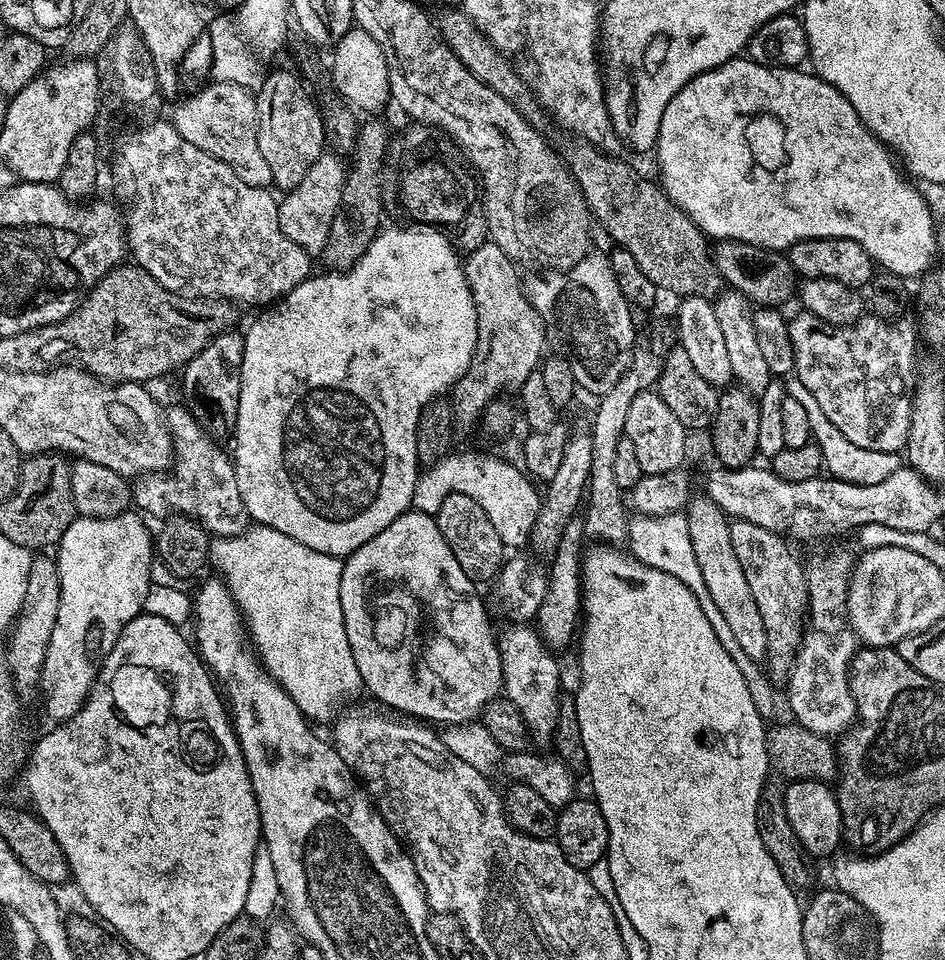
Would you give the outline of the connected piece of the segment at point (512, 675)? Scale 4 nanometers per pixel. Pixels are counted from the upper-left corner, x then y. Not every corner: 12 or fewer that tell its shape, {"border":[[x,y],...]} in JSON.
{"border":[[532,626],[498,643],[503,695],[531,743],[551,745],[562,695],[559,659]]}

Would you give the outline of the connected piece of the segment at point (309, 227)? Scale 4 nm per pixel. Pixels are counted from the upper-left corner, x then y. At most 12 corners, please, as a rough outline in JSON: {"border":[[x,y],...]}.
{"border":[[319,156],[279,201],[282,234],[326,246],[342,202],[343,164]]}

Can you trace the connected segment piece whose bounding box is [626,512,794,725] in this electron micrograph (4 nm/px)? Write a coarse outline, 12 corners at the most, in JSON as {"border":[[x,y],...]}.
{"border":[[633,515],[633,556],[692,591],[718,642],[742,670],[760,717],[793,723],[787,695],[750,658],[702,582],[687,515]]}

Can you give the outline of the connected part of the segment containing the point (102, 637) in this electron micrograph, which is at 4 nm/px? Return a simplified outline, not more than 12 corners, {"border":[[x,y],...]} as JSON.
{"border":[[132,510],[58,545],[42,673],[53,721],[145,611],[154,536]]}

